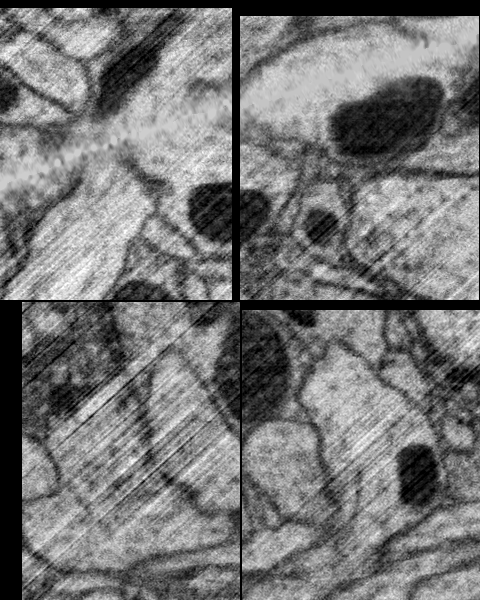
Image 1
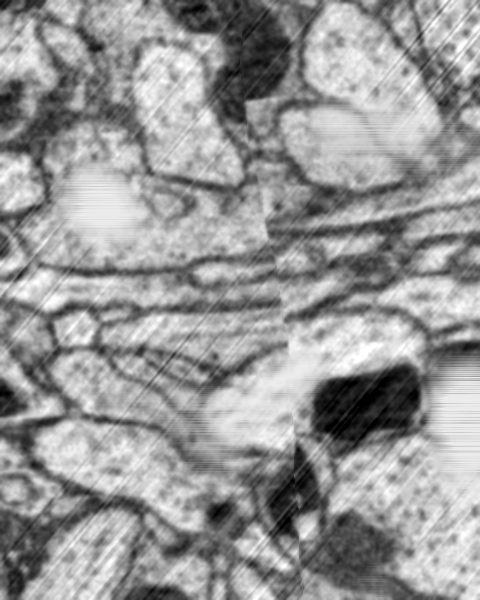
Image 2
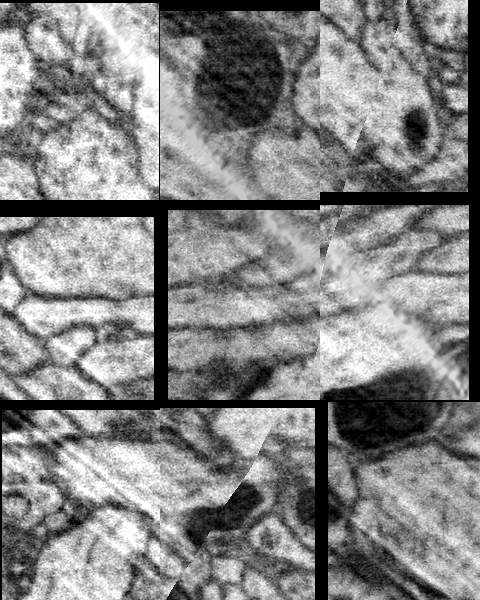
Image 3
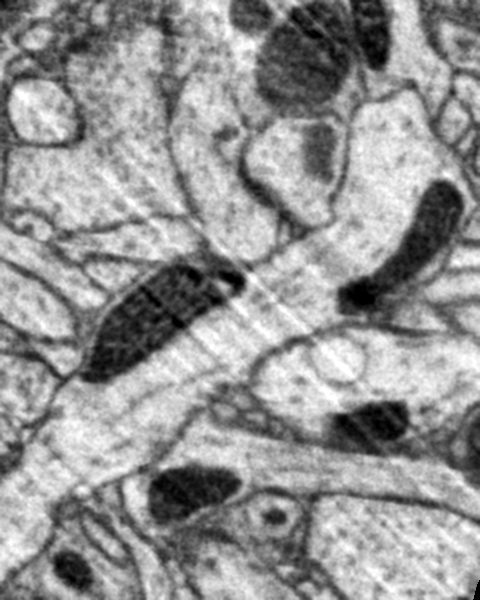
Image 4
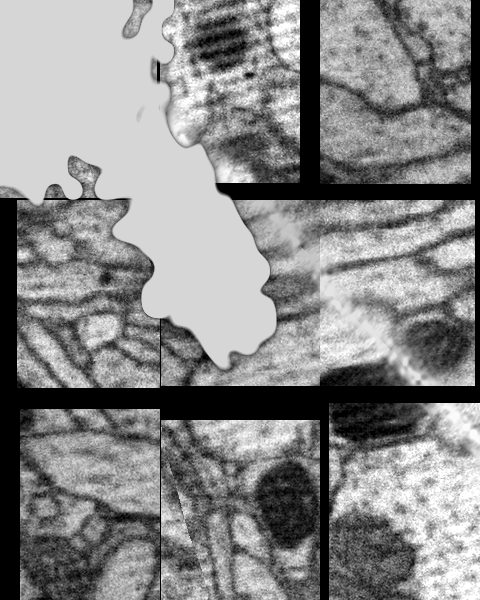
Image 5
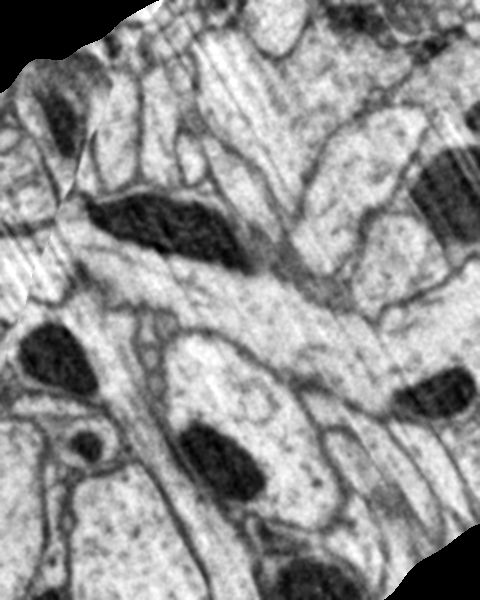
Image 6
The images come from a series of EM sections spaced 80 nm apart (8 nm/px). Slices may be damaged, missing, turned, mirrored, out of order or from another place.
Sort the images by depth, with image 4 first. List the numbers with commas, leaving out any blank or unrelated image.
4, 6, 1, 3, 2, 5

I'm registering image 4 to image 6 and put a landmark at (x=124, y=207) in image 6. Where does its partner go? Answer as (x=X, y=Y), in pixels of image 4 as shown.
(x=102, y=350)

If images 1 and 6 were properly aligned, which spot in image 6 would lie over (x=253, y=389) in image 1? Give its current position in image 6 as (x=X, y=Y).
(x=459, y=211)

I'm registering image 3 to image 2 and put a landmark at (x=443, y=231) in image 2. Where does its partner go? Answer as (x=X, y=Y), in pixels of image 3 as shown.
(x=432, y=228)

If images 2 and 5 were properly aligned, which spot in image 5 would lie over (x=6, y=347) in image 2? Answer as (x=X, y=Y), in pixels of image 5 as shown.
(x=31, y=342)

